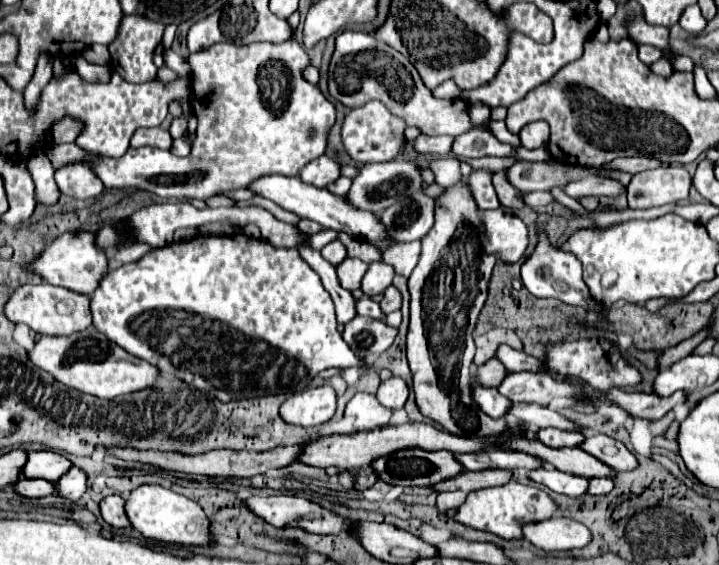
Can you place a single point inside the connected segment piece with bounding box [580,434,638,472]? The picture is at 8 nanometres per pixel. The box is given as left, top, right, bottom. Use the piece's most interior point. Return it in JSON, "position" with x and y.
{"position":[613,453]}

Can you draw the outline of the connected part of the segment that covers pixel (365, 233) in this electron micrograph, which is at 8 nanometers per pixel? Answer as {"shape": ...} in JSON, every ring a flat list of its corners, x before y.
{"shape":[[270,174,270,176,258,178,256,182,252,182,252,186,248,186,248,190,252,190,256,196,262,196,262,198,268,198,268,200,276,202,280,208,284,208,288,212,294,212,300,218,314,220,314,222,318,222,320,226,324,226,328,230,346,232,346,234,352,234,356,238,364,238,364,240,368,240,372,244,376,244,378,248,394,244,392,238,388,238,386,228,380,224,380,220,372,212,348,206,348,202,344,202,344,198,330,194,326,188,316,188,316,186,304,184,300,178]]}

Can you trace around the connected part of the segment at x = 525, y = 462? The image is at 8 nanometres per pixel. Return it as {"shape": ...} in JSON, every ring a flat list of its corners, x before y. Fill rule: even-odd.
{"shape":[[478,450,478,452,470,452,470,454,456,454,458,462,462,462,464,470,486,470,486,468,526,468,526,470,534,470,542,466,542,460,524,454,524,452,514,452,514,450]]}

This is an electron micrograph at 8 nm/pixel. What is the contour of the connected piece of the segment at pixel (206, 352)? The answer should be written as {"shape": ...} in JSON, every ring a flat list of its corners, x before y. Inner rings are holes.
{"shape":[[232,234,232,236,194,236,190,240,172,242,170,246,156,248,152,254,146,254,140,258,140,262,126,264,110,274,104,276,100,286,94,290,90,298,90,312,92,312,92,324,96,330,108,336,108,340,116,342,128,354,134,354,136,358,142,358,146,362,152,362,160,368,160,372,172,372,184,382,196,386,198,390,206,390,212,396,216,396,220,402,240,400,240,398,256,398,256,396,270,396,270,394,296,394,308,388,310,380,318,376,318,372,326,368,366,368,368,362,360,356,356,356,348,344,342,340,342,334,336,330,336,314,334,314,334,302,326,288,320,282,320,276,300,258,298,250,292,248,274,248,266,240,248,238,246,234]]}

